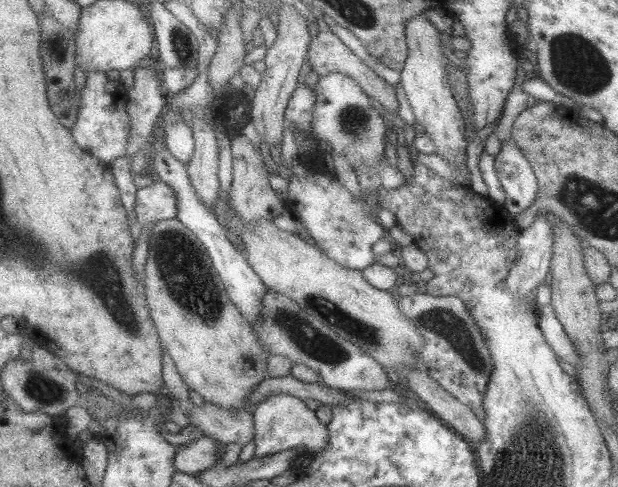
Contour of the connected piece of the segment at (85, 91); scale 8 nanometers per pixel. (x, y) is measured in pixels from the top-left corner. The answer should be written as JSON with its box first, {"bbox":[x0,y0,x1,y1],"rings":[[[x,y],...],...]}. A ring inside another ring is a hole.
{"bbox":[70,70,130,164],"rings":[[[90,70],[85,73],[86,81],[78,91],[79,109],[77,117],[70,127],[70,133],[76,145],[96,159],[109,164],[113,159],[124,156],[128,135],[130,135],[130,118],[124,109],[124,103],[118,107],[116,97],[109,96],[106,91],[108,77],[104,72]]]}

